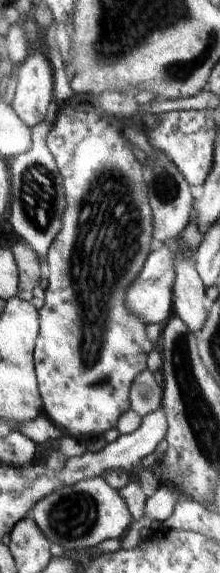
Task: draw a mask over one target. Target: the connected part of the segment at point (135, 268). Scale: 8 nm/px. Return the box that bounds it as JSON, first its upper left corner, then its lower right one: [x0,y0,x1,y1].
[33,94,155,441]

